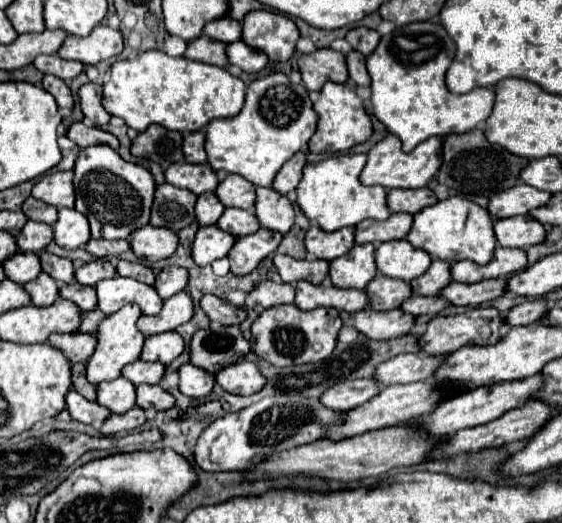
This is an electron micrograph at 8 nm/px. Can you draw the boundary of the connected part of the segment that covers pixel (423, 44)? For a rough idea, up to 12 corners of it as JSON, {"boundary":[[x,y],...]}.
{"boundary":[[439,22],[383,36],[371,114],[409,152],[489,118],[493,90],[449,94]]}

